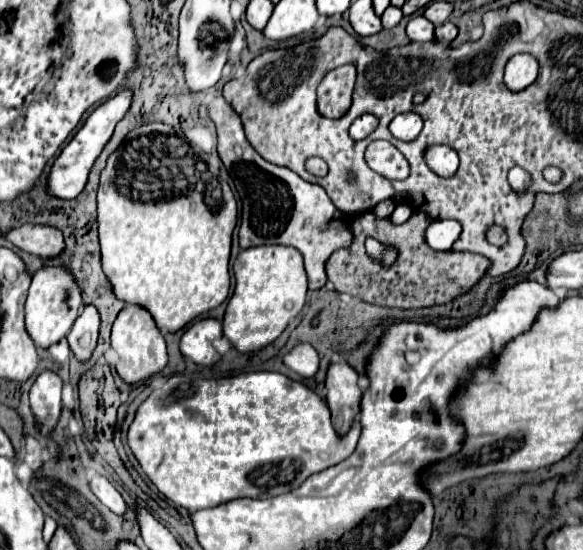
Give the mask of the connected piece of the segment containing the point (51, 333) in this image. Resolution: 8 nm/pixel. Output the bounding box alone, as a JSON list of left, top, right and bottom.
[25,265,83,349]

